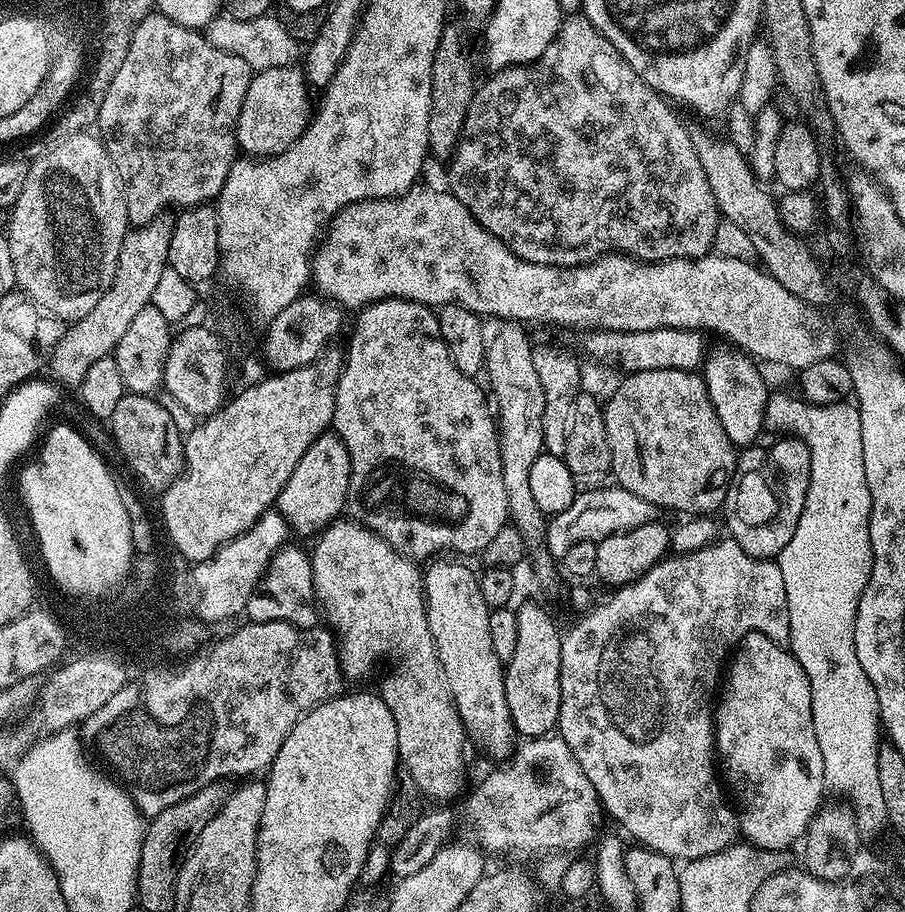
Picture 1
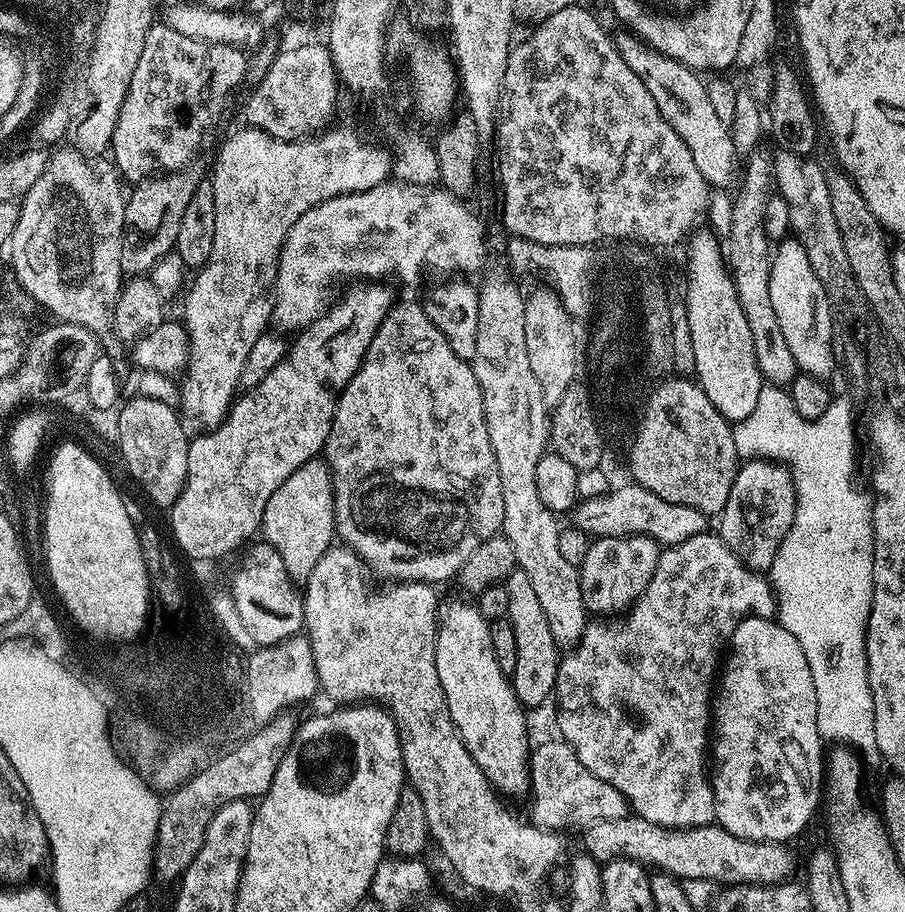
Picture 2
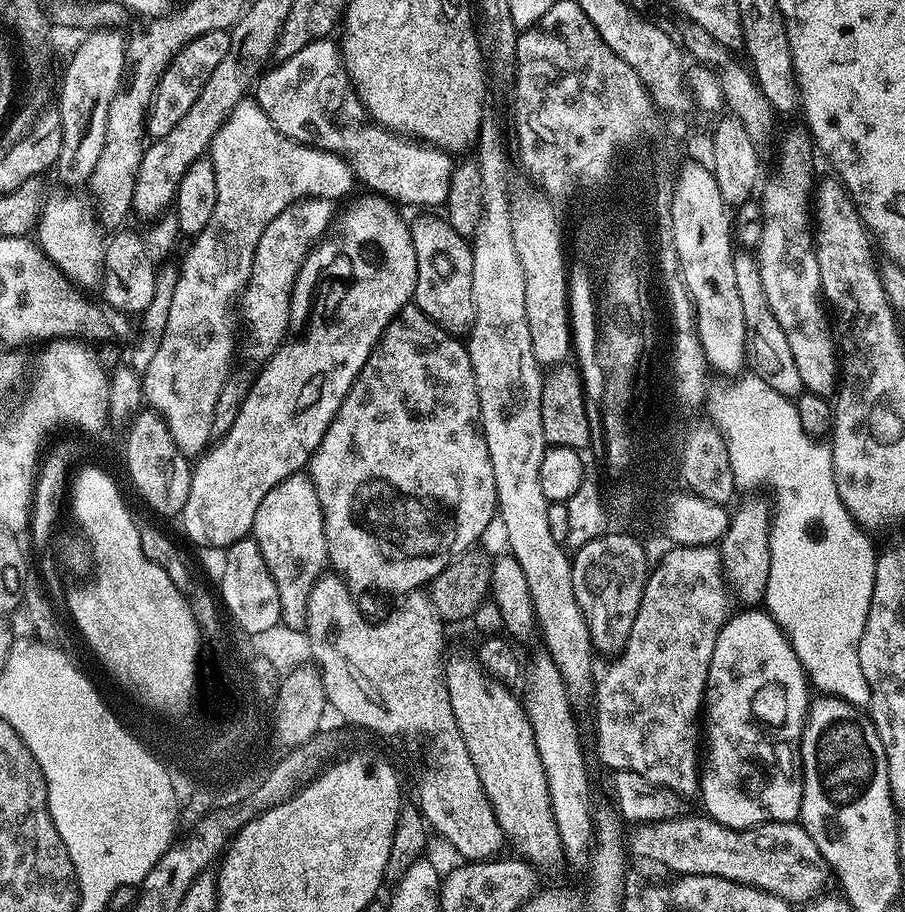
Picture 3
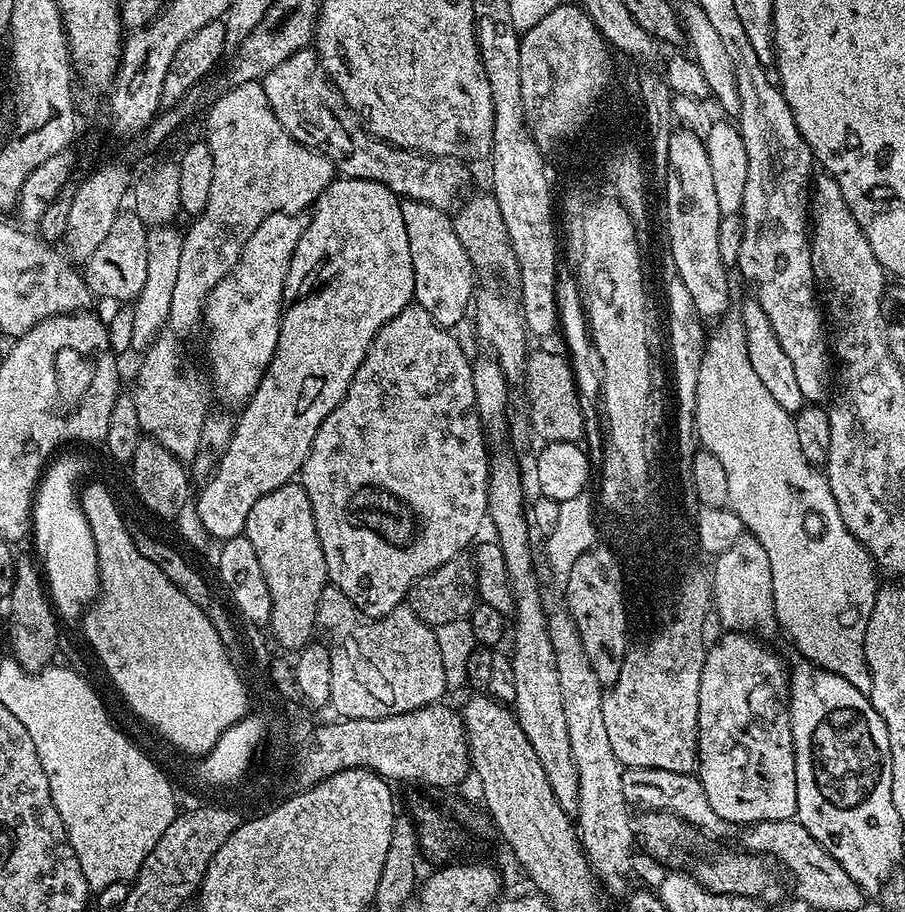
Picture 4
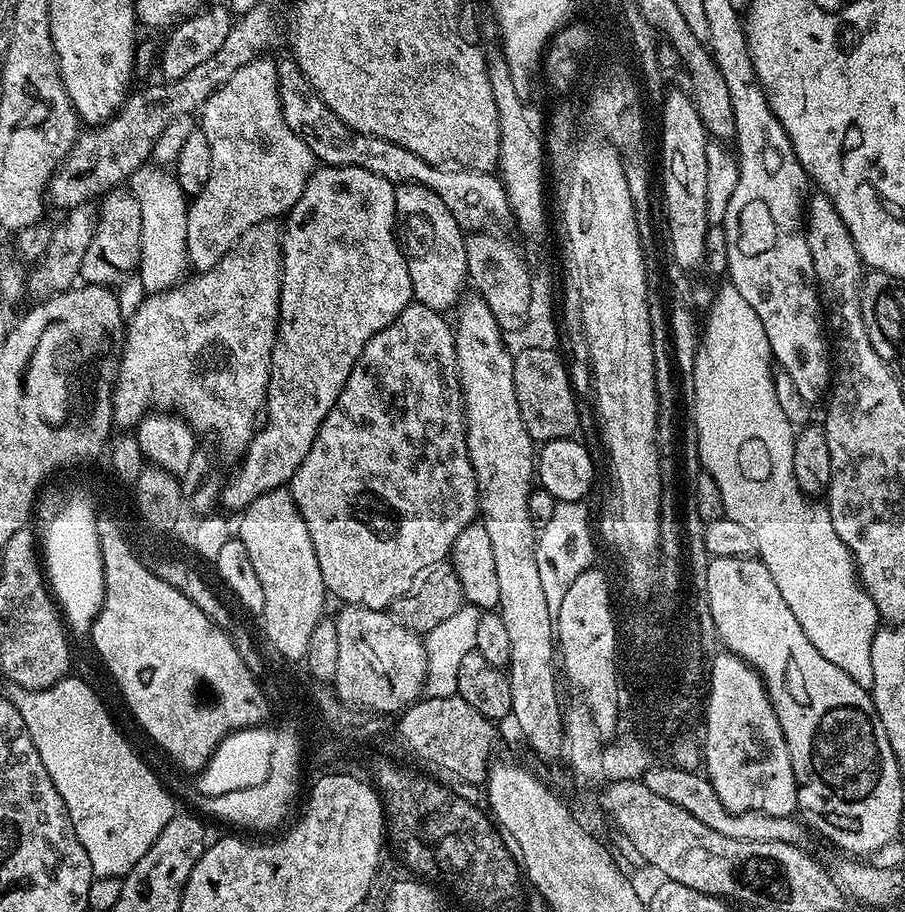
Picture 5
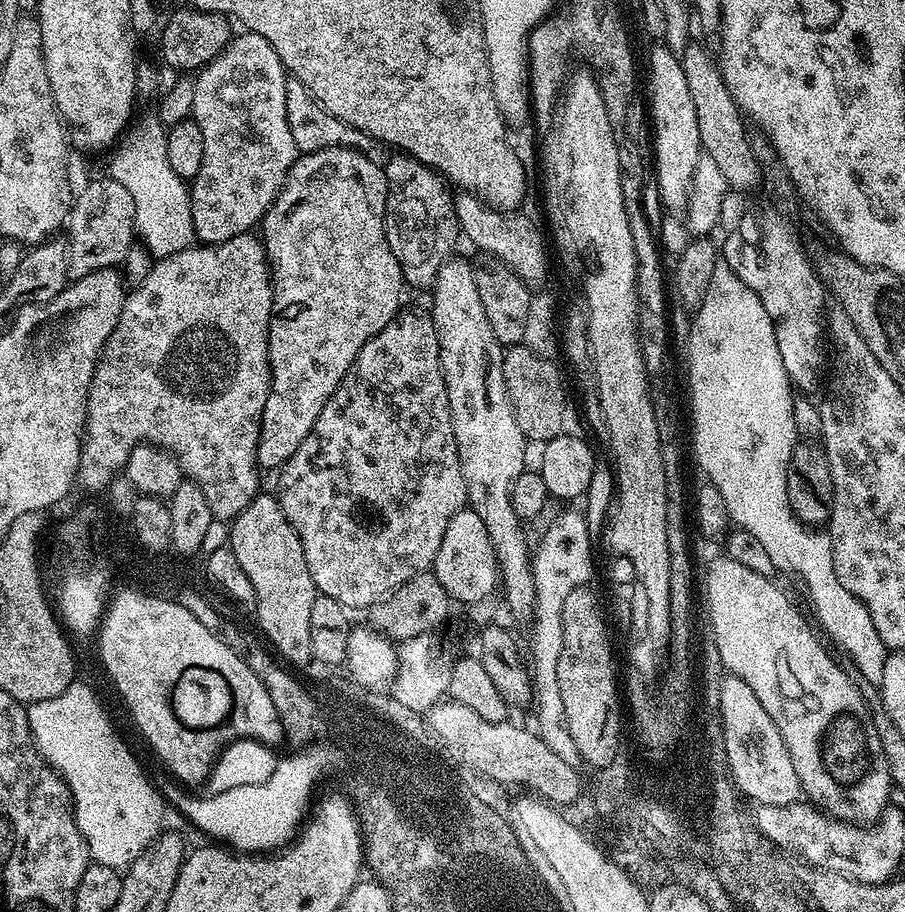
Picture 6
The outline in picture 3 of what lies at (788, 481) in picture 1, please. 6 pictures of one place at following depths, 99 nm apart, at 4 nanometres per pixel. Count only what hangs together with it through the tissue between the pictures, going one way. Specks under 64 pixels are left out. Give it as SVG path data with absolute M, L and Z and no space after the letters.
M748 494L744 501L731 509L729 524L718 547L724 563L724 575L741 605L756 606L766 594L766 582L770 578L770 534L772 533L773 505L760 494Z

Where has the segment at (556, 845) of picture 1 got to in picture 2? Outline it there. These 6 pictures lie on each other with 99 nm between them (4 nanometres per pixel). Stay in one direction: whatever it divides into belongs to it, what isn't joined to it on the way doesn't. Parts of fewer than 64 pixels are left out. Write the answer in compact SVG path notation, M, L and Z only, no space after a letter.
M562 738L548 740L531 749L528 761L530 773L530 797L532 805L528 812L531 823L538 828L549 830L565 830L564 828L583 829L589 824L597 824L600 820L622 818L629 811L628 801L622 793L614 790L606 782L594 778L582 762L578 762L578 754Z

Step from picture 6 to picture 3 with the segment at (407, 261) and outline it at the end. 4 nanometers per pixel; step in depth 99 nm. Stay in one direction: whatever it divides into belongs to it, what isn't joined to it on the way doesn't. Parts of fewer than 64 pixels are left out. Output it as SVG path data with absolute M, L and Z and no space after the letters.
M420 214L415 221L411 221L412 241L414 242L414 258L418 264L416 274L416 294L414 303L442 330L457 338L467 337L472 331L474 322L474 298L472 297L472 279L474 278L474 258L469 241L459 236L448 224L447 219L440 220L436 214Z

